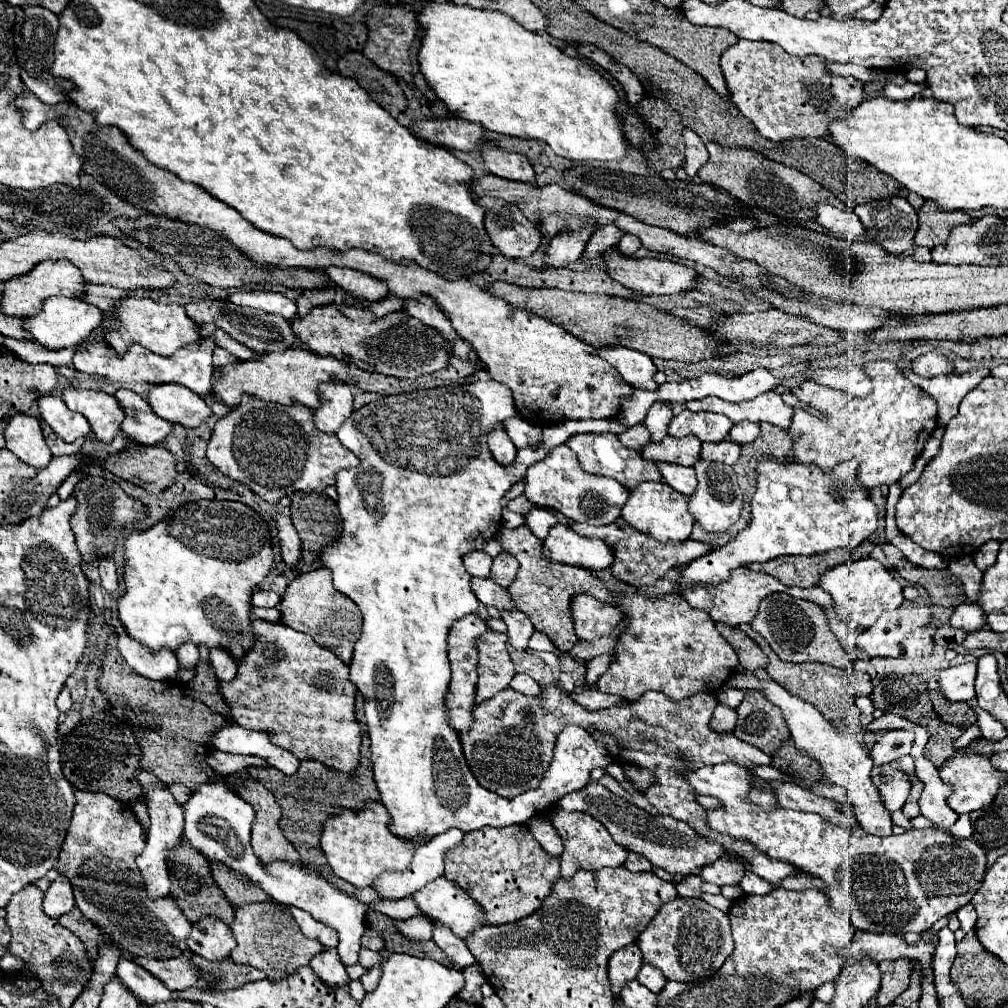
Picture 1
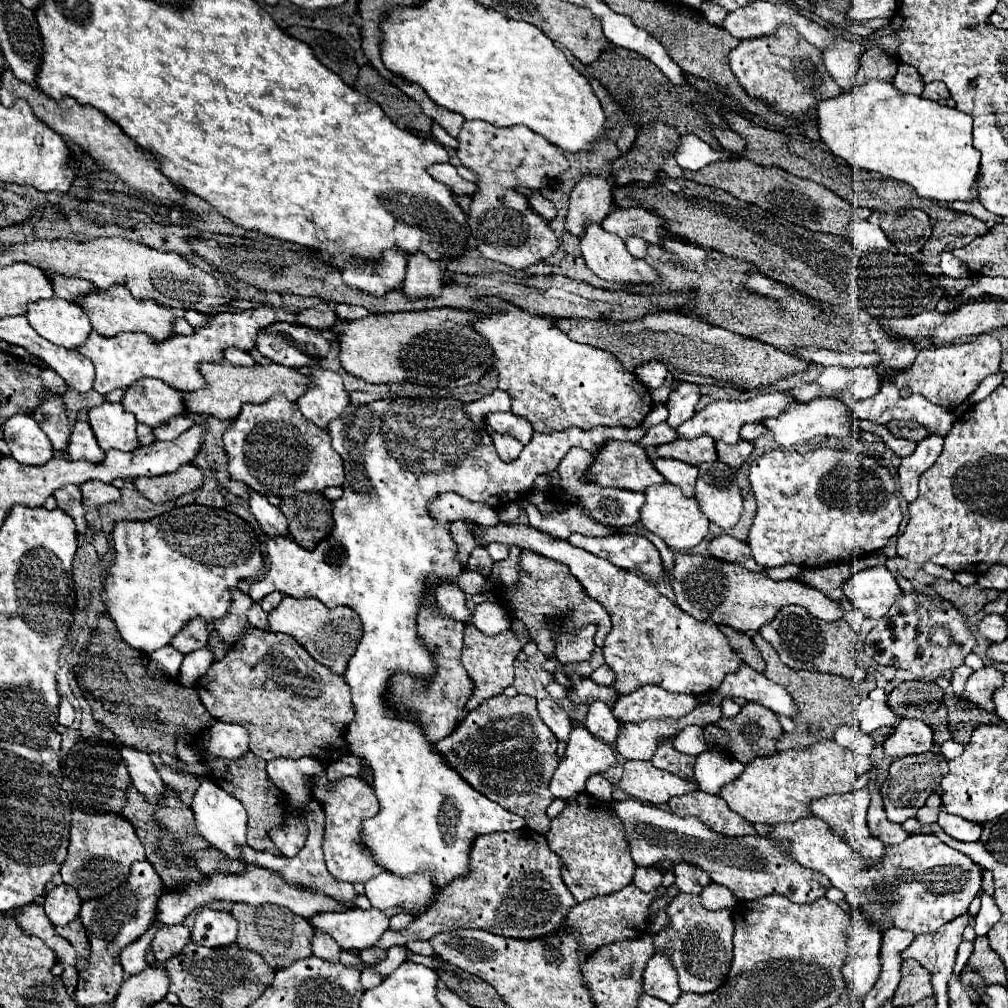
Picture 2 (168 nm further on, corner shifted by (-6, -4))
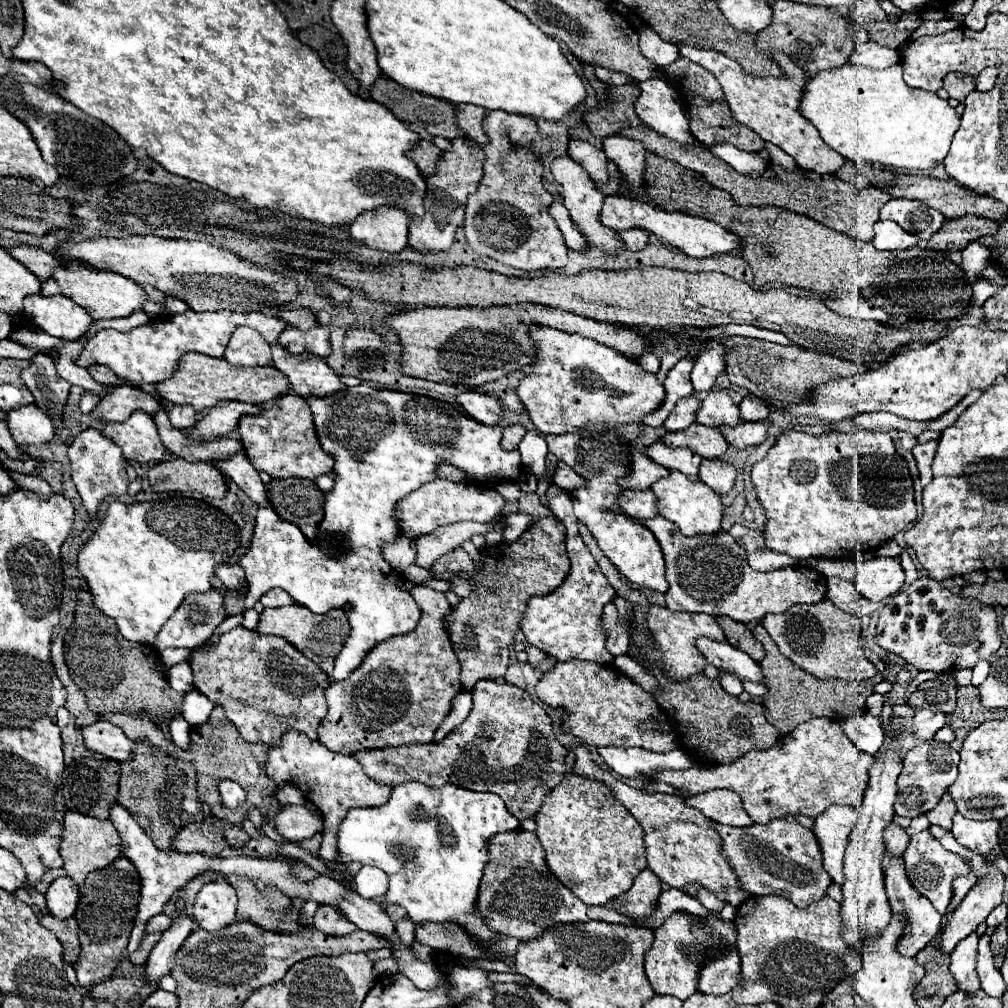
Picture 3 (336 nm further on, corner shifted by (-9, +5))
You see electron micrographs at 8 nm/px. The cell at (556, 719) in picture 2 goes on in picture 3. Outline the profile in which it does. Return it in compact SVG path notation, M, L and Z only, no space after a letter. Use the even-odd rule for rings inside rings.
M578 746L574 748L576 764L574 772L580 776L588 776L592 780L602 780L612 788L616 798L630 810L630 814L642 824L646 836L646 854L648 854L648 868L668 886L672 888L684 888L686 884L700 884L706 890L714 892L718 898L722 898L726 904L732 904L738 908L748 898L748 892L742 890L738 876L734 874L732 866L728 864L728 858L722 852L722 840L720 834L714 830L714 820L706 818L700 810L694 810L686 806L684 798L678 794L644 794L640 790L630 788L610 772L604 772L600 766L594 764L592 754Z

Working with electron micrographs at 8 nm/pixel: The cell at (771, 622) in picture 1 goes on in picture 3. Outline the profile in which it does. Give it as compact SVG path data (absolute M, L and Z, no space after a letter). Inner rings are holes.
M828 598L808 606L796 604L782 614L768 614L762 620L762 626L778 644L780 652L790 658L796 666L804 672L828 680L828 678L842 678L842 680L870 680L878 670L876 666L864 656L860 646L862 624L860 618L842 612L836 608Z

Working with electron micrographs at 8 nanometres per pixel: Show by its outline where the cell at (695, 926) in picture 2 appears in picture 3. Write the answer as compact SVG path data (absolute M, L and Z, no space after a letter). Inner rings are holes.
M730 948L730 952L720 952L718 960L712 960L706 964L700 972L700 982L698 988L700 992L706 994L724 994L730 992L738 982L740 982L740 958L738 950Z

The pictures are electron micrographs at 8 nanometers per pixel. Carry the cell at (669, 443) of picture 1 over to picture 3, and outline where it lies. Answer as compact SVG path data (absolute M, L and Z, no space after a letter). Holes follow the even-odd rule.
M698 422L690 424L686 430L680 432L668 432L664 438L664 444L668 446L686 446L694 452L698 452L702 458L720 458L728 450L728 442L720 434L718 428L700 426Z

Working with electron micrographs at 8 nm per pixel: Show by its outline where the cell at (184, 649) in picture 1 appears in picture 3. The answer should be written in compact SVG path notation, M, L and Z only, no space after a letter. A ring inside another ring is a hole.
M212 588L212 592L204 592L204 594L188 594L184 598L184 604L180 604L180 608L170 616L168 624L164 624L162 632L156 636L154 646L158 650L166 650L166 648L198 648L202 644L206 644L210 640L210 636L214 634L214 630L228 618L226 608L224 608L224 596Z

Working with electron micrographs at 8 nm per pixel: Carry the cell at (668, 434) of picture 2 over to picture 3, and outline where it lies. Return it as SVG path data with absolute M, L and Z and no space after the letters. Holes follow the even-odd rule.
M696 396L680 398L676 402L674 410L670 412L668 420L664 422L664 430L666 432L676 432L676 430L688 428L692 422L696 422L696 412L698 410L700 410L700 400Z

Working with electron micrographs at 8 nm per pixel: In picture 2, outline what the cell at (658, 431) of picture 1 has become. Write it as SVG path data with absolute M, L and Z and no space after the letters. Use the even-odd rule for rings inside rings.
M681 381L669 395L667 399L667 411L669 411L669 417L667 417L667 423L669 427L677 429L683 421L687 421L689 417L693 417L695 413L695 405L699 401L701 393L699 393L699 387L695 383L685 383Z

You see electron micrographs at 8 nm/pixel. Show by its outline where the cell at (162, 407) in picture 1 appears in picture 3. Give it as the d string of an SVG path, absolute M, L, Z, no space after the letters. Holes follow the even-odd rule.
M124 384L116 386L108 396L104 396L90 416L100 422L124 422L136 410L156 414L160 408L160 400L154 394L146 394L138 386Z

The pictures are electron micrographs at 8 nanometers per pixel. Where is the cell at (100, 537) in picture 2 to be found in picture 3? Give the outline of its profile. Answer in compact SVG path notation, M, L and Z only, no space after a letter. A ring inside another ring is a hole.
M88 428L80 432L74 442L68 446L68 458L72 468L72 482L76 484L76 490L88 510L88 514L96 514L98 504L102 498L110 494L126 494L128 490L128 476L126 476L126 462L122 458L122 452L112 440L102 436L98 430Z

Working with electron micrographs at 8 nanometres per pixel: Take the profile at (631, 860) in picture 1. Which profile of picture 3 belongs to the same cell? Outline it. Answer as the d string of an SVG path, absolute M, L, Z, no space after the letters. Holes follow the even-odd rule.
M642 870L632 888L618 896L618 906L614 906L620 914L628 916L636 926L640 926L640 922L644 918L648 918L652 914L652 910L658 904L658 896L662 894L662 882L652 874L652 870Z

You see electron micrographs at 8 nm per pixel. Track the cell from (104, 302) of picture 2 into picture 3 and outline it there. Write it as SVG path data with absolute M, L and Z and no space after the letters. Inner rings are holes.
M80 266L56 268L56 272L52 272L48 282L42 282L42 294L62 294L72 298L76 304L86 308L92 320L130 316L136 308L142 308L144 302L148 300L146 292L134 280L120 276L116 272L100 272L100 270L80 268Z

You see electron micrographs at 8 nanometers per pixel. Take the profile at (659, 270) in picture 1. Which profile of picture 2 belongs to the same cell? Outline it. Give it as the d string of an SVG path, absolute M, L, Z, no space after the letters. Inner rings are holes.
M589 223L587 225L587 229L585 229L583 237L581 237L581 253L583 253L583 259L585 259L587 267L595 275L599 275L601 279L605 279L605 281L621 283L621 285L623 283L627 283L627 285L641 285L641 283L645 283L645 285L657 285L661 281L659 273L651 265L647 265L643 259L635 259L627 251L625 243L617 235L611 235L607 231L603 231L603 227L599 223Z

